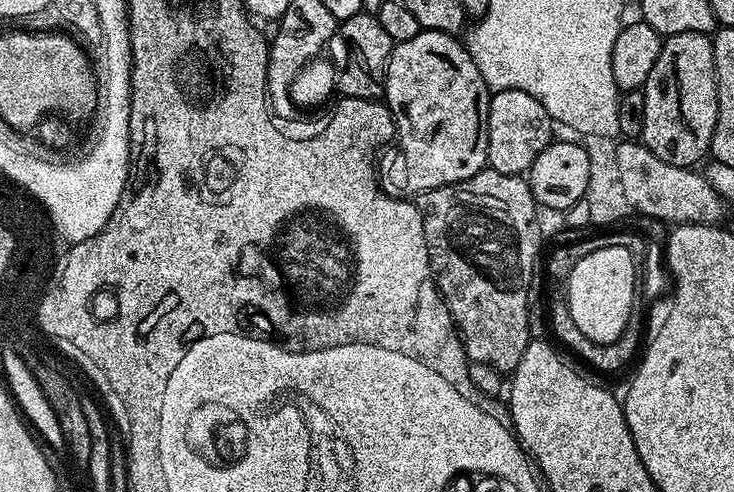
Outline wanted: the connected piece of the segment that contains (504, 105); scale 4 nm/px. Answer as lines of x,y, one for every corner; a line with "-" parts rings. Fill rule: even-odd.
522,90
493,91
488,102
487,167
498,174
511,176
527,173
534,158
542,154
546,145
553,143
552,128
554,129
554,122
538,98

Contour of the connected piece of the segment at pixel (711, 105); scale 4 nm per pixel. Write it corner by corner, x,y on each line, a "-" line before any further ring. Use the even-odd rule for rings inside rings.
683,32
682,34
674,34
673,36
663,37
660,45
660,53
654,62
654,66
650,70
650,74
646,78
643,89
646,98
646,122
644,123
644,134
642,143
648,147
647,151
653,156
657,156
664,164
669,164
675,168
691,169
696,166
703,156
709,155
712,147
712,135
714,134
714,126
718,118
718,90
716,89
716,67
714,66
714,50
712,49
712,36
702,32

